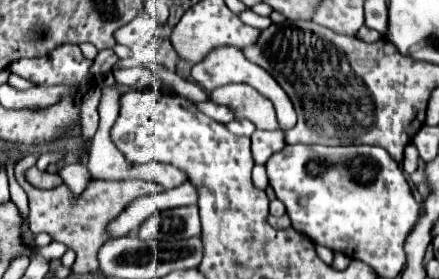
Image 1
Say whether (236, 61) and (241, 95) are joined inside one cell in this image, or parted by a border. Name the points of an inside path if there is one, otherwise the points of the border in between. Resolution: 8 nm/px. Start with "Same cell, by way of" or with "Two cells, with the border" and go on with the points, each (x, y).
Two cells, with the border (209, 93), (228, 84), (245, 84), (255, 88), (274, 105), (280, 129)

